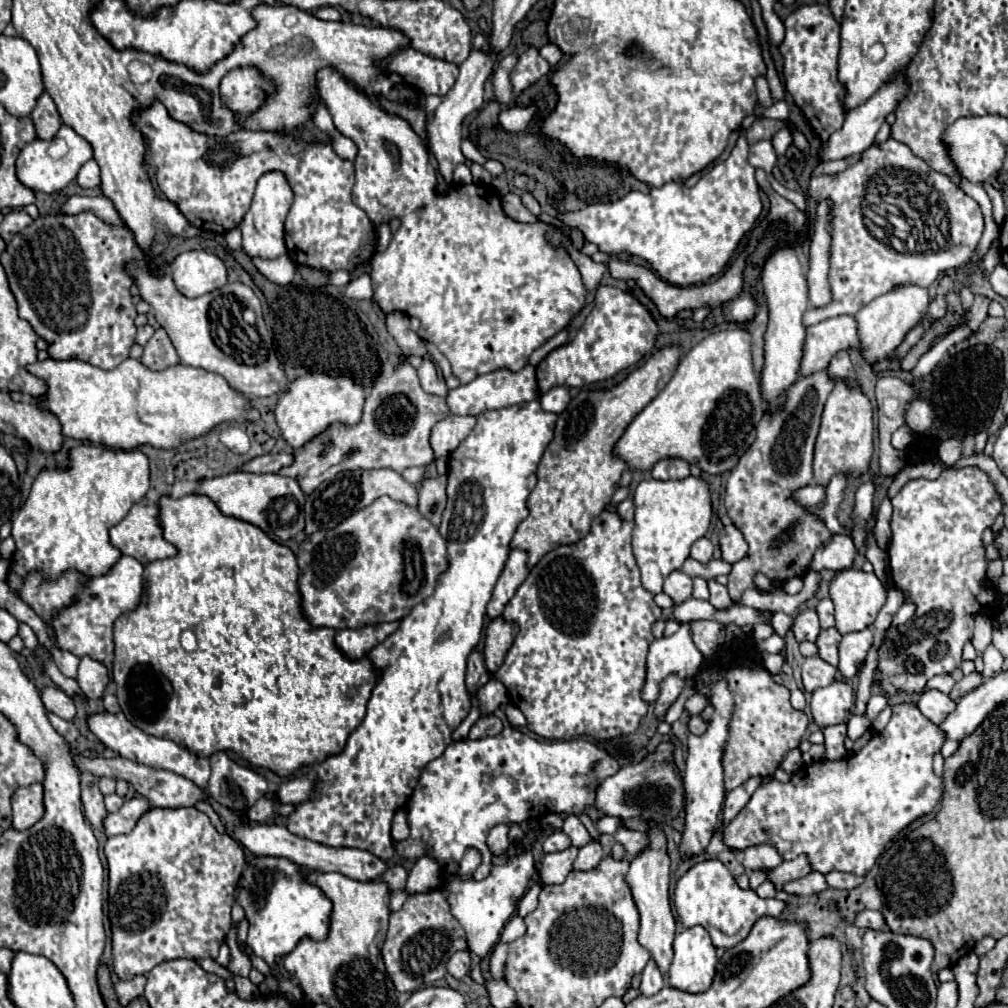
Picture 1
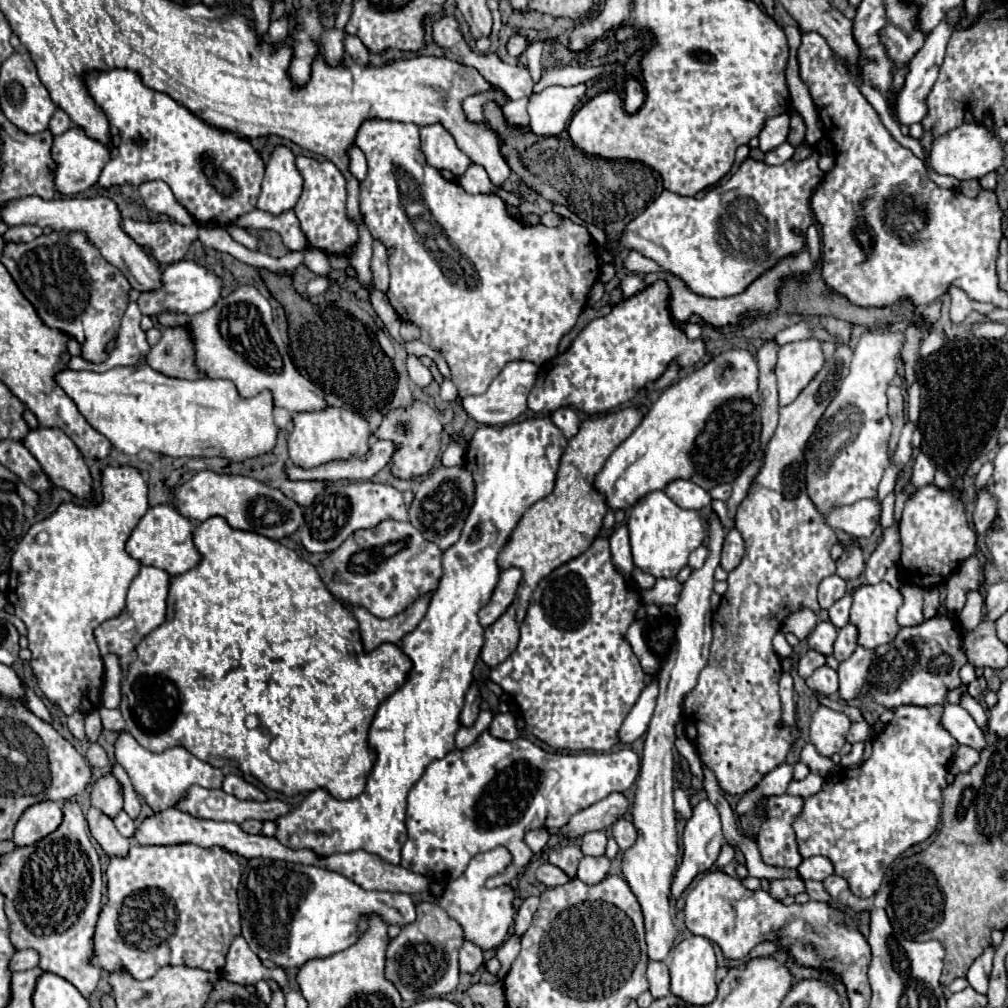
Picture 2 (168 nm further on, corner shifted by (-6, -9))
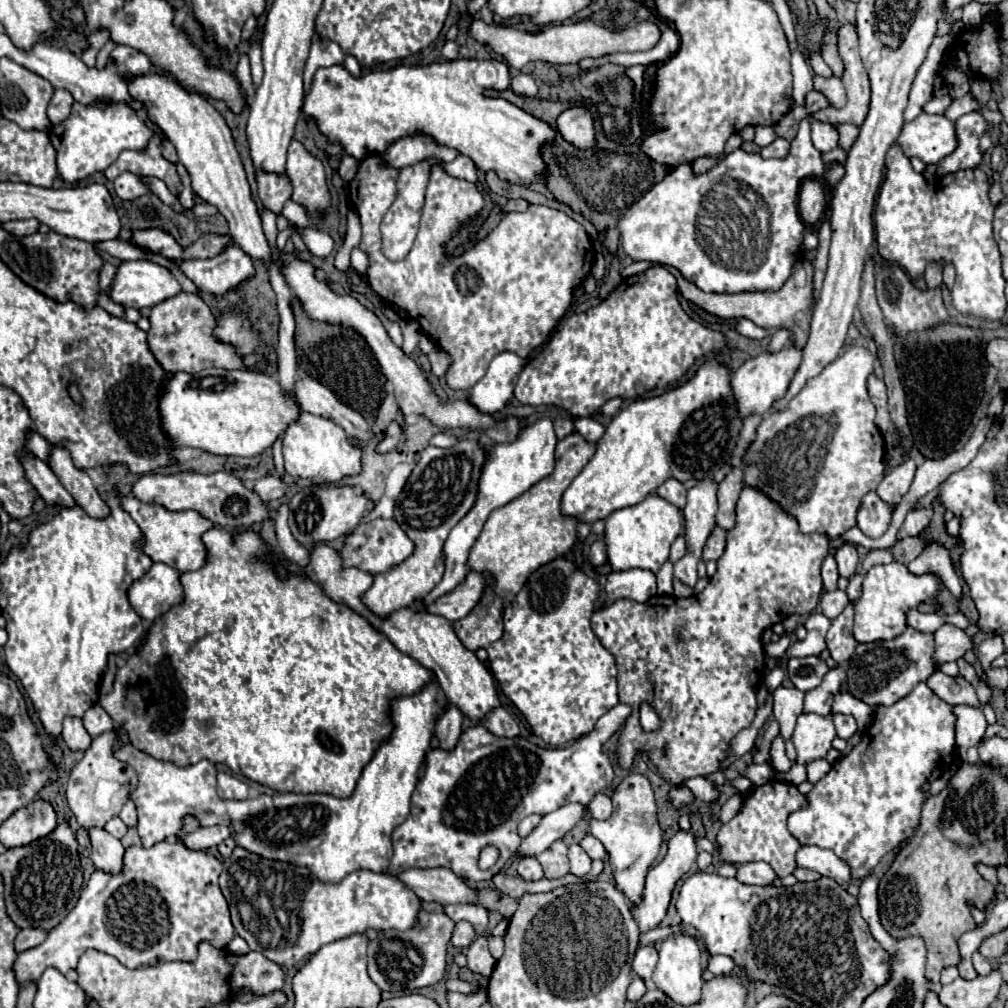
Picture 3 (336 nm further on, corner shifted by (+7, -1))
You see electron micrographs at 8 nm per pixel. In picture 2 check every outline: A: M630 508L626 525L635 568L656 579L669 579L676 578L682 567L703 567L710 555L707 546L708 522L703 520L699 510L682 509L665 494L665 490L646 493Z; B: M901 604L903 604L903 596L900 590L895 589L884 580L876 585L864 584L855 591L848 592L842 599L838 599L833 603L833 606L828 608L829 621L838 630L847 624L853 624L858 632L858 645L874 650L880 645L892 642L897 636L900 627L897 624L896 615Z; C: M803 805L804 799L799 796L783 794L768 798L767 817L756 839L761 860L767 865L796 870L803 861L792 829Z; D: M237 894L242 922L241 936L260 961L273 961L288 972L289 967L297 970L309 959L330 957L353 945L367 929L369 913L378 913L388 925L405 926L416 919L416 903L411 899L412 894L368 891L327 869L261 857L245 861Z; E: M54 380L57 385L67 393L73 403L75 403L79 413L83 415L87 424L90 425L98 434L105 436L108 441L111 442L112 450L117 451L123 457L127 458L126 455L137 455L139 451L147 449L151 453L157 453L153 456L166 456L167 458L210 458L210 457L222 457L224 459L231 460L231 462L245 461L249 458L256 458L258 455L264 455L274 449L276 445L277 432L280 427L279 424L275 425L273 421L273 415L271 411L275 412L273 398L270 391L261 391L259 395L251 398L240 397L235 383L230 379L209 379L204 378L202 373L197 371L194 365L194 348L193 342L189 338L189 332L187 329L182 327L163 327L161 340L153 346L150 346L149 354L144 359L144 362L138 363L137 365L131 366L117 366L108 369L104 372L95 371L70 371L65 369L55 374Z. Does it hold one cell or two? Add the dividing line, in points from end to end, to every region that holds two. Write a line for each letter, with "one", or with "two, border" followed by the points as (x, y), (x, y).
A: two, border (706, 543), (697, 546), (688, 555), (688, 565)
B: two, border (851, 593), (848, 616), (850, 623)
C: one
D: one
E: two, border (144, 362), (155, 370), (176, 378), (203, 378)

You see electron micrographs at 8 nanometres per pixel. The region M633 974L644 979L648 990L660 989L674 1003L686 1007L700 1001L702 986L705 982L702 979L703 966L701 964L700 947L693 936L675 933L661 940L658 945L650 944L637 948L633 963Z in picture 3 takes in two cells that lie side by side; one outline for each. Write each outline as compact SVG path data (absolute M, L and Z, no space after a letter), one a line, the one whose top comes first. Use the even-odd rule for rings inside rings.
M675 933L661 940L657 945L659 961L652 973L654 986L664 992L674 1003L686 1007L700 1001L702 986L705 982L702 979L703 966L701 964L700 947L693 936Z
M650 944L645 947L637 948L637 953L635 953L632 963L633 974L639 975L644 979L648 990L655 988L654 982L652 981L652 973L658 961L659 954L657 945Z

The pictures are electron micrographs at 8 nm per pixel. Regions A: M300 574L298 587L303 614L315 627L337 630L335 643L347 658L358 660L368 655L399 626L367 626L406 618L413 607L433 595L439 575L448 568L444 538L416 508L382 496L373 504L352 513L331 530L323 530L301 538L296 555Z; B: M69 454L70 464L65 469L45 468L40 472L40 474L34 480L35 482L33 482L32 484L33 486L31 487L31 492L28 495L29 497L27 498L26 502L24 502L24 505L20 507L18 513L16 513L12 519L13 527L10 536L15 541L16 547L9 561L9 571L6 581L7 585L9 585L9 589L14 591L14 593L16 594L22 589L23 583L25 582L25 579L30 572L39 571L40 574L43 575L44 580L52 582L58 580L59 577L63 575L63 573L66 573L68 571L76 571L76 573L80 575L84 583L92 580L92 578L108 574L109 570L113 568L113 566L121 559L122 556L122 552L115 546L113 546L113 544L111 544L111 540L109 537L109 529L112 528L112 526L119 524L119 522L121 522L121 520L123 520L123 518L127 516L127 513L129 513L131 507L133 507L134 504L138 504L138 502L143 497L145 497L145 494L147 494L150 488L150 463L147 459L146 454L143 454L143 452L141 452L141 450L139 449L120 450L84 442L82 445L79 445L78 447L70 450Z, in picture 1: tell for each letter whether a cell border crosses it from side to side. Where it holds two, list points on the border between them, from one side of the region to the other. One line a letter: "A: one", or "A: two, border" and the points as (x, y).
A: two, border (366, 626), (345, 627), (337, 631)
B: one

